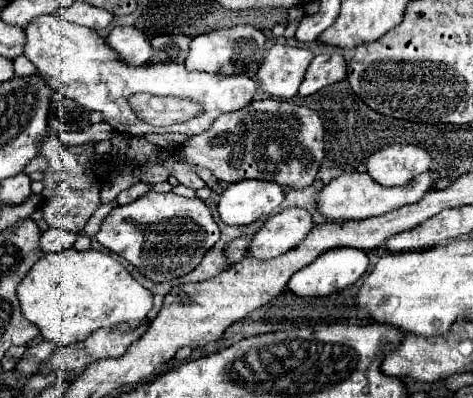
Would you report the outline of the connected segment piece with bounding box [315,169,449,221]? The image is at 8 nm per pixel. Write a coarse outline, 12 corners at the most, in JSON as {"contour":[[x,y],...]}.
{"contour":[[449,171],[421,173],[399,187],[367,173],[331,179],[317,195],[321,215],[359,221],[417,203]]}

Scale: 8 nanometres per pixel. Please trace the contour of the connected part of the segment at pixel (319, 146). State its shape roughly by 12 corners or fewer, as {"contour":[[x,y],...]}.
{"contour":[[281,99],[219,115],[175,151],[225,183],[315,181],[325,129]]}

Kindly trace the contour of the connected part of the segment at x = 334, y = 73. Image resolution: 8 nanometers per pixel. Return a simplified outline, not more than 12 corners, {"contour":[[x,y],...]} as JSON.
{"contour":[[339,51],[313,57],[297,97],[343,81],[347,65]]}

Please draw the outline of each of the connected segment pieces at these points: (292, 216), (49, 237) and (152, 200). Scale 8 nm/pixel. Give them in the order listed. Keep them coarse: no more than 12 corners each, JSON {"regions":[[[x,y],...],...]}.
{"regions":[[[305,209],[269,217],[251,237],[247,257],[273,259],[313,229]],[[49,227],[41,235],[43,253],[73,247],[77,233]],[[149,191],[95,239],[163,283],[219,241],[201,199]]]}

